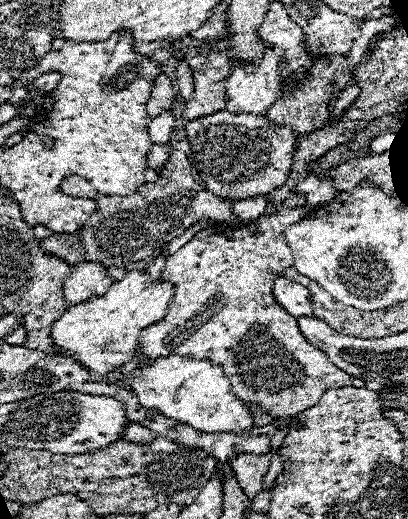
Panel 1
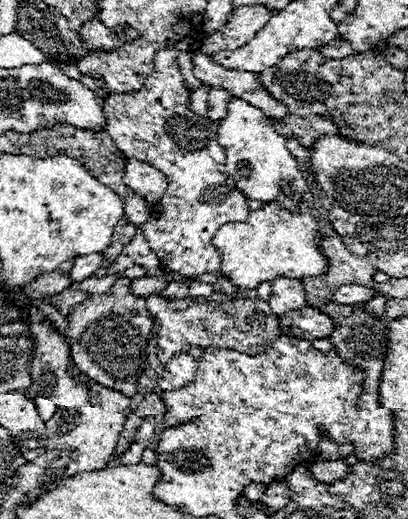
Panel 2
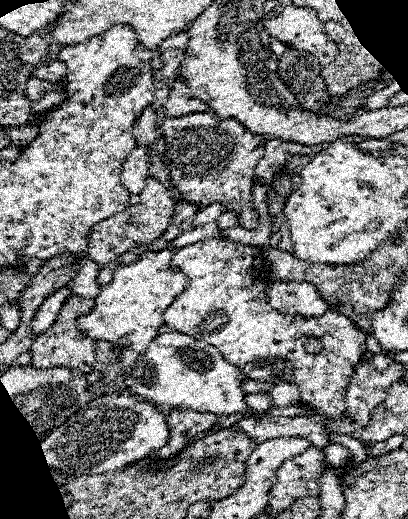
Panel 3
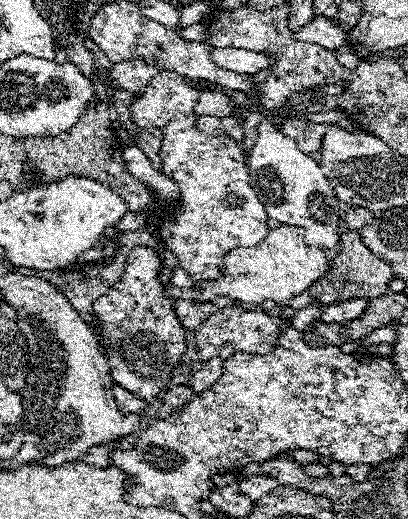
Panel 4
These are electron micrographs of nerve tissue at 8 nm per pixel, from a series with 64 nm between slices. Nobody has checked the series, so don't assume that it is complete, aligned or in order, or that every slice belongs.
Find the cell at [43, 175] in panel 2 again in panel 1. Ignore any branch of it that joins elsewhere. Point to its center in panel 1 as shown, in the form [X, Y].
[359, 250]

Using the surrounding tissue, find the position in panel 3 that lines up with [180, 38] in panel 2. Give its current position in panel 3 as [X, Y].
[340, 451]

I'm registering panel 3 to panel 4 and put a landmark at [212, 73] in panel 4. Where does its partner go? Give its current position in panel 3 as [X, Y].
[304, 422]

